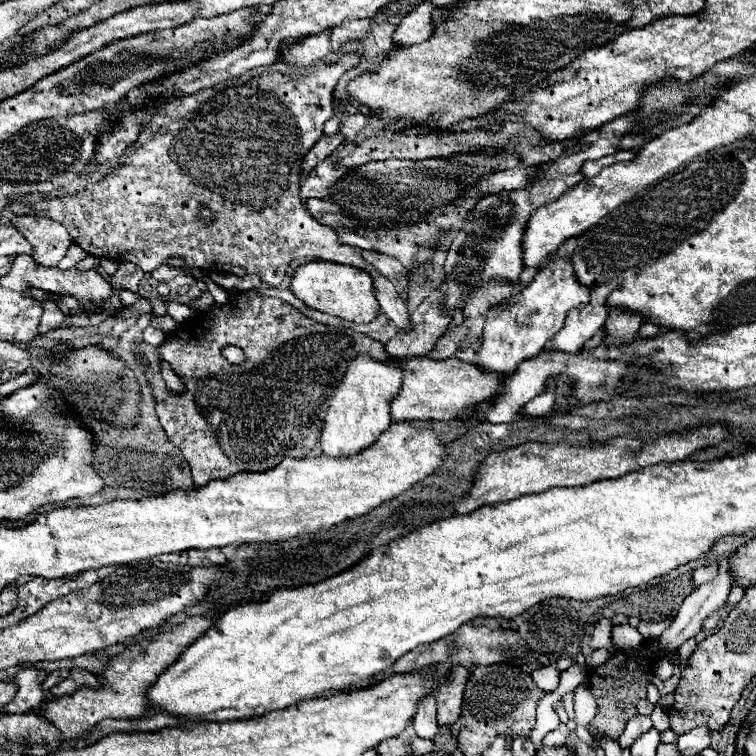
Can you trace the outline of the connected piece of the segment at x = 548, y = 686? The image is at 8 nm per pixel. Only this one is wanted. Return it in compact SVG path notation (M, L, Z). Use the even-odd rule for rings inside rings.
M542 666L540 670L534 670L532 672L532 678L534 678L534 684L544 690L544 692L550 692L550 690L556 690L558 686L558 670L554 666Z

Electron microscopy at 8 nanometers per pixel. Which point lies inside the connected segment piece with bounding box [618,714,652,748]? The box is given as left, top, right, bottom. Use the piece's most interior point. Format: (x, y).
(636, 726)

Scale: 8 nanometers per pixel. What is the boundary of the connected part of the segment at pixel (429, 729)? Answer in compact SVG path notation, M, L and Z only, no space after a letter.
M434 694L424 698L422 704L418 706L418 712L414 718L414 730L416 730L416 736L420 736L420 738L432 740L436 736L438 724L436 724L436 698L434 698Z

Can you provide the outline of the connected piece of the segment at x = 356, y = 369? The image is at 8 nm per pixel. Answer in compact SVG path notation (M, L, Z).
M364 354L356 356L348 364L342 384L330 398L328 414L324 418L324 428L320 434L322 454L328 458L350 458L356 456L358 450L366 450L366 446L372 446L380 438L380 432L388 430L388 426L392 424L390 400L398 392L400 384L402 372L396 364L382 364Z

